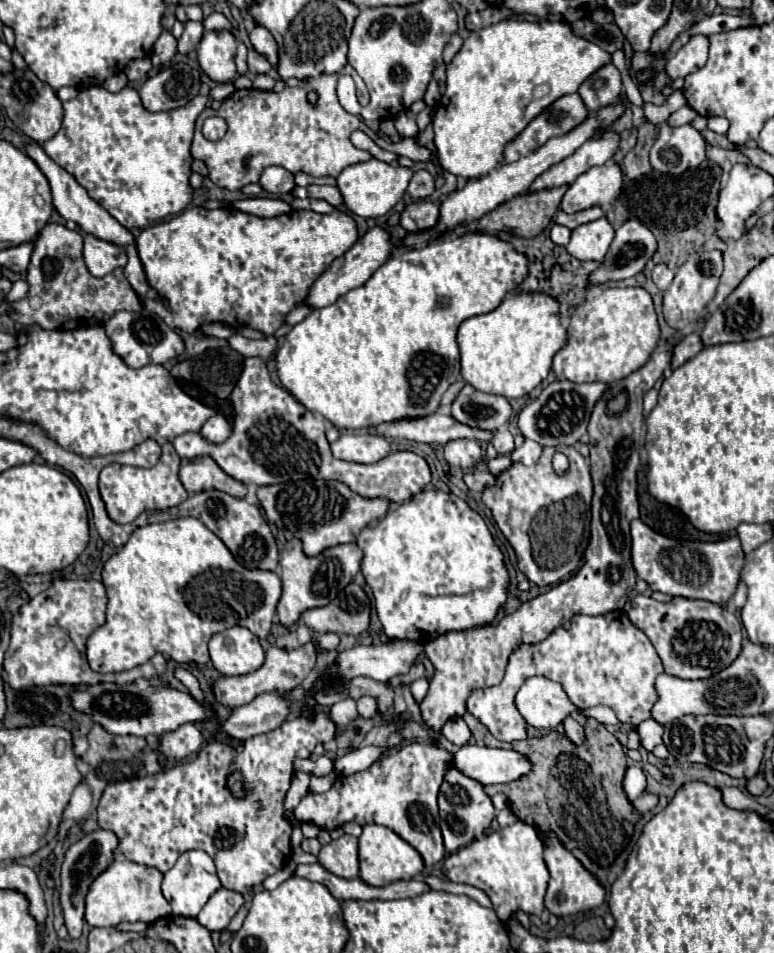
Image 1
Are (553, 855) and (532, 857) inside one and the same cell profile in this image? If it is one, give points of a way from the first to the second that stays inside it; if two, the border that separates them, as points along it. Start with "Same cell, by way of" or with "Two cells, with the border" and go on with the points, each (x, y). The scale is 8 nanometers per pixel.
Two cells, with the border (537, 830), (538, 837), (543, 843), (543, 858), (548, 871), (550, 871), (550, 882), (545, 894), (545, 908)

